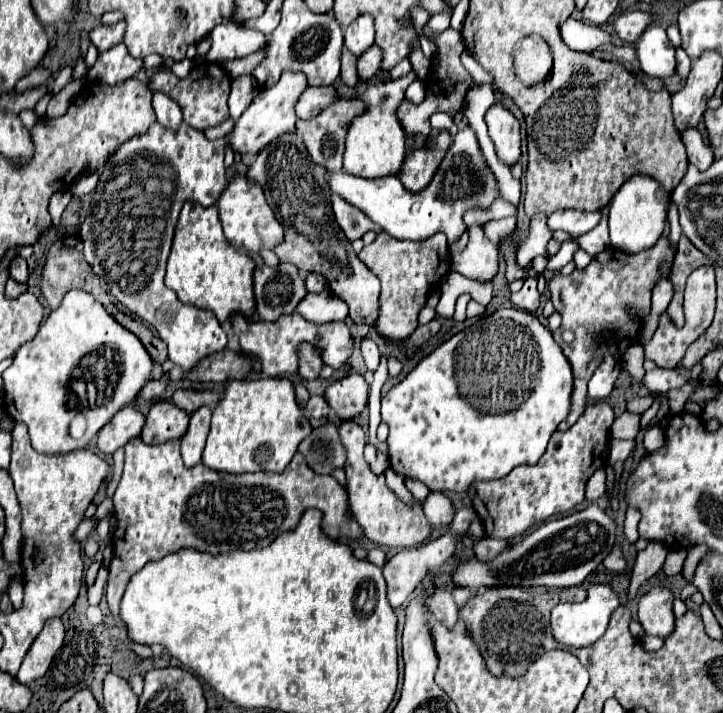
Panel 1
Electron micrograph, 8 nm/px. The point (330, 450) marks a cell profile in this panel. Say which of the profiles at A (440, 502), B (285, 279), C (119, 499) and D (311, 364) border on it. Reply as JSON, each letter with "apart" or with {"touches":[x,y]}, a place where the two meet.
{"A":"apart","B":"apart","C":{"touches":[310,467]},"D":"apart"}

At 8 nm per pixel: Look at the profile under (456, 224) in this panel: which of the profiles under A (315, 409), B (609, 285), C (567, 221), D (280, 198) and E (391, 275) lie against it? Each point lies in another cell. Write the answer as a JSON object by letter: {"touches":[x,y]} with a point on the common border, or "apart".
{"A":"apart","B":"apart","C":"apart","D":{"touches":[328,183]},"E":{"touches":[406,239]}}

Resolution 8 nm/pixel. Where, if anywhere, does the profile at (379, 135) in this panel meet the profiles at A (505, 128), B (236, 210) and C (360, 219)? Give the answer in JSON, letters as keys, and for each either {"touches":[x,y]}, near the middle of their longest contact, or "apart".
{"A":"apart","B":"apart","C":"apart"}

